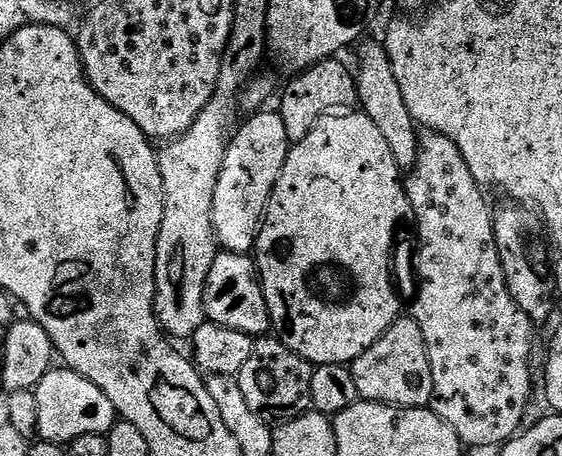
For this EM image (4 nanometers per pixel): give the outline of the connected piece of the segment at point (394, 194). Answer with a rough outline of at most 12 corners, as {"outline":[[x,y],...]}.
{"outline":[[362,111],[287,153],[253,250],[271,329],[312,367],[395,321],[411,217]]}

